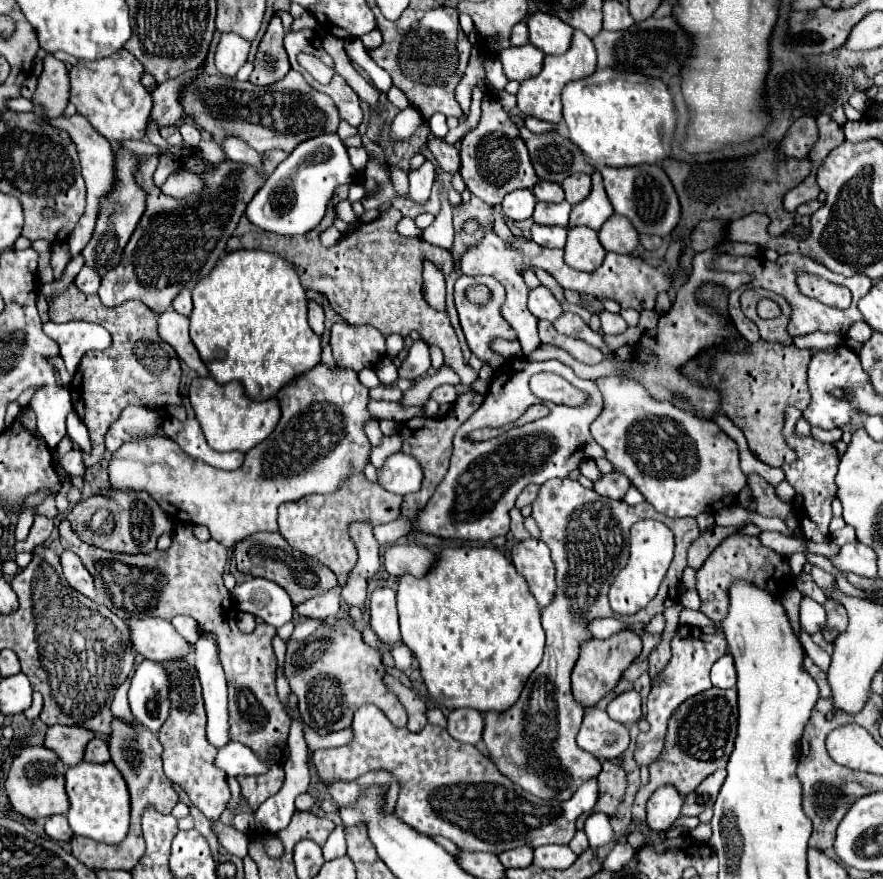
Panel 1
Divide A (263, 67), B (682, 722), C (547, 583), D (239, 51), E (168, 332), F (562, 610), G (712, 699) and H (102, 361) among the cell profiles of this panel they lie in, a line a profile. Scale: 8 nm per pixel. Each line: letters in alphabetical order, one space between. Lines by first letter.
A
B G
C
D
E
F
H

